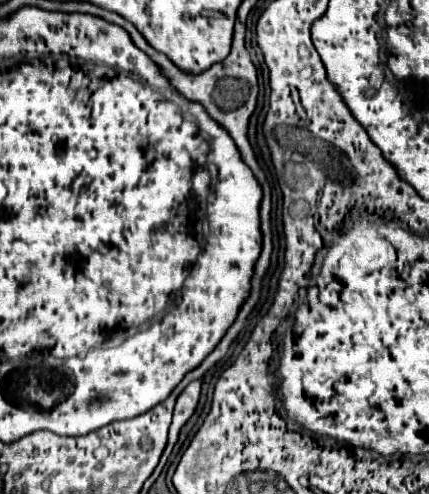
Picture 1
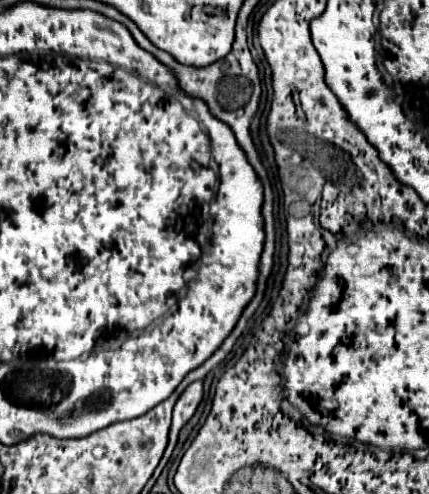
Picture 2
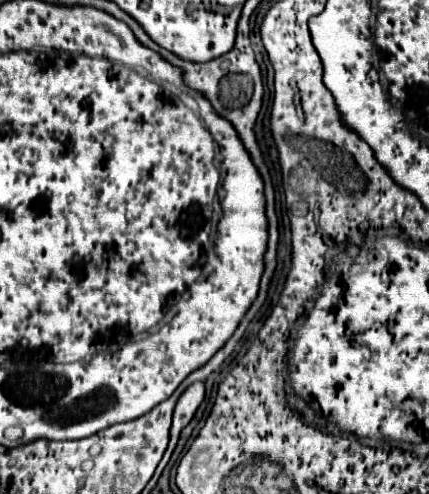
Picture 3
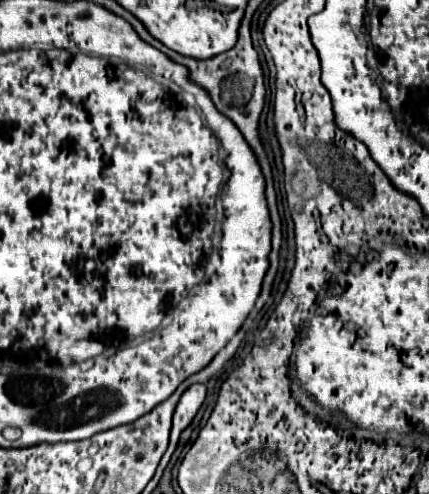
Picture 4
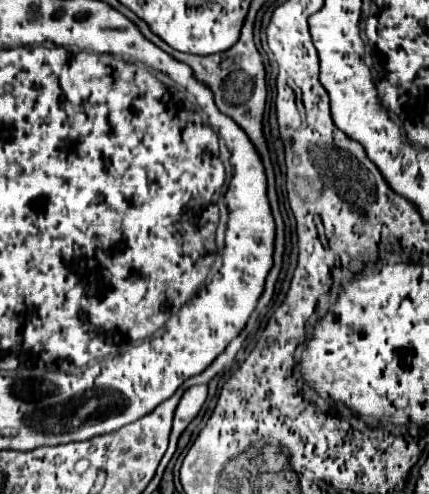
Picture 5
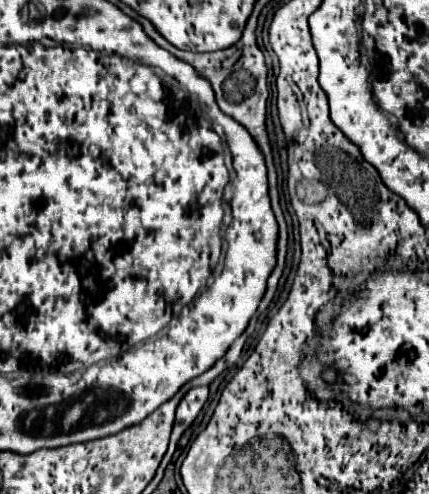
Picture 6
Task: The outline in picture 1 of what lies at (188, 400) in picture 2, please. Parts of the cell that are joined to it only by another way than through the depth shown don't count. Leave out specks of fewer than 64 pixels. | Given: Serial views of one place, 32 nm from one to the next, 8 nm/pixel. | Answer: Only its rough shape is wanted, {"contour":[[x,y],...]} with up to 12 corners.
{"contour":[[190,382],[178,396],[168,444],[176,444],[180,428],[194,414],[202,382]]}

